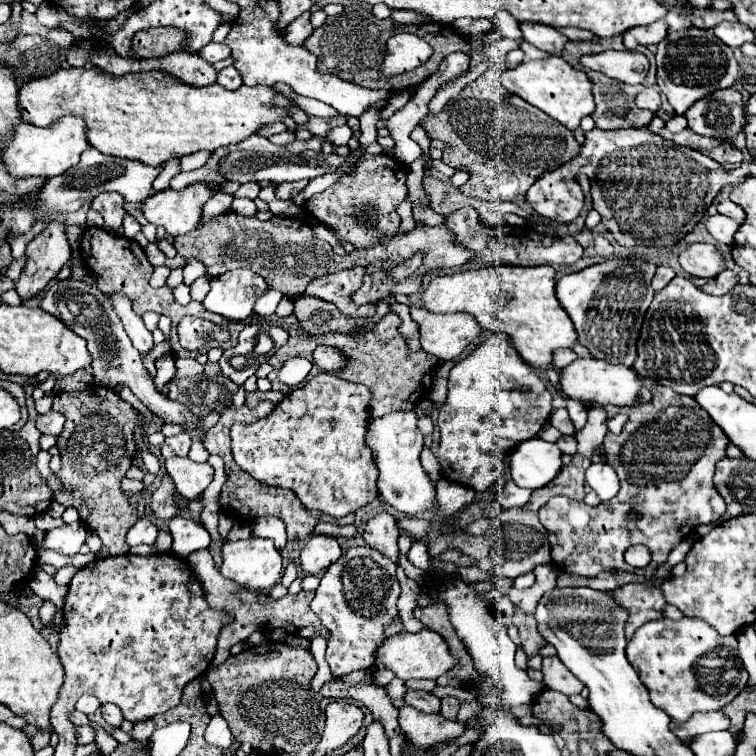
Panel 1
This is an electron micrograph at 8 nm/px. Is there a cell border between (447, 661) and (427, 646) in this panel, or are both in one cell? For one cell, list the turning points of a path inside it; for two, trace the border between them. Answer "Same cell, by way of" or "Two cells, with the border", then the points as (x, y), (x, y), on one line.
Same cell, by way of (437, 653)

